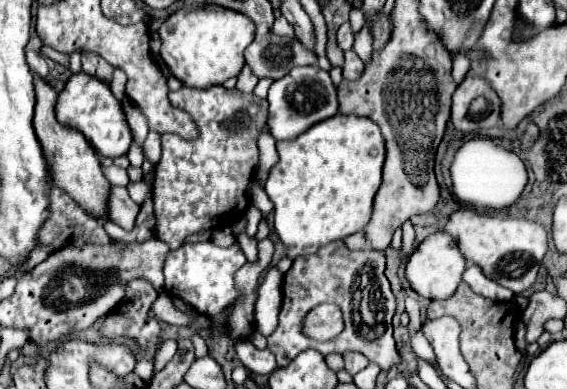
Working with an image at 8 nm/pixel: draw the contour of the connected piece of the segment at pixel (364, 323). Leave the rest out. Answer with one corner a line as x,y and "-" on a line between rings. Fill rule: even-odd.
343,240
329,242
321,246
315,254
295,258
283,282
279,326
267,338
269,348
277,358
277,364
287,366
299,352
313,348
319,350
323,356
331,352
343,354
345,350
361,350
371,362
379,364
381,372
389,372
393,366
397,366
401,362
401,356
397,352
391,328
391,318
395,314
395,296
383,272
385,272
385,252
371,248
349,250
343,244
-
355,280
357,280
357,290
355,290
-
321,302
339,304
345,320
345,330
329,342
309,340
301,334
301,318

